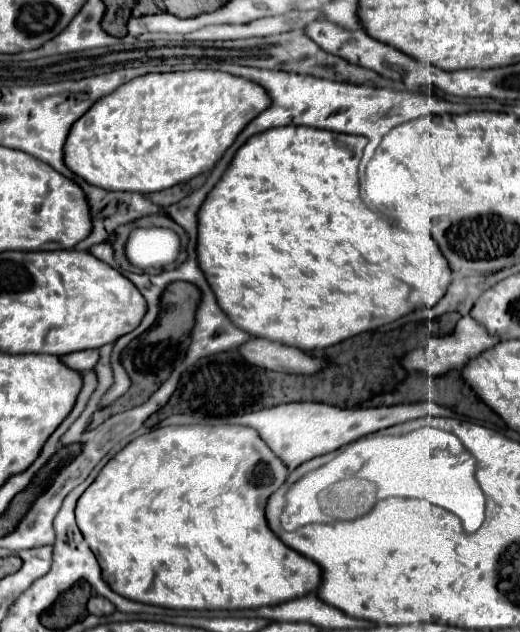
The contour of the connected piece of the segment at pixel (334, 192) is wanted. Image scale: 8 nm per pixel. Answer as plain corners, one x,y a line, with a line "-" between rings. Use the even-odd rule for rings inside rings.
277,127
271,131
263,131
259,135
249,137
245,141
235,157
231,159
229,167
225,169
219,183
213,187
213,191
207,195
203,205
197,211
197,223
199,223
199,239
197,239
197,261
199,269
203,271
211,291
215,293
217,305
225,311
225,315
243,329
245,333
253,337
265,337
269,341
285,343
289,347
297,347
301,351
311,349
325,349
331,345
337,345
349,337
355,337
363,331
377,329
385,323
391,323
409,311
417,307
433,307
441,295
445,293
451,273
445,265
445,257
441,257
441,251
437,249
437,243
433,237
423,235
421,243
405,233
399,227
389,225
383,217
367,209
359,197
359,181
357,181
357,167
361,159
361,151
365,147
367,139
361,135
343,135
335,131
321,131
315,127

